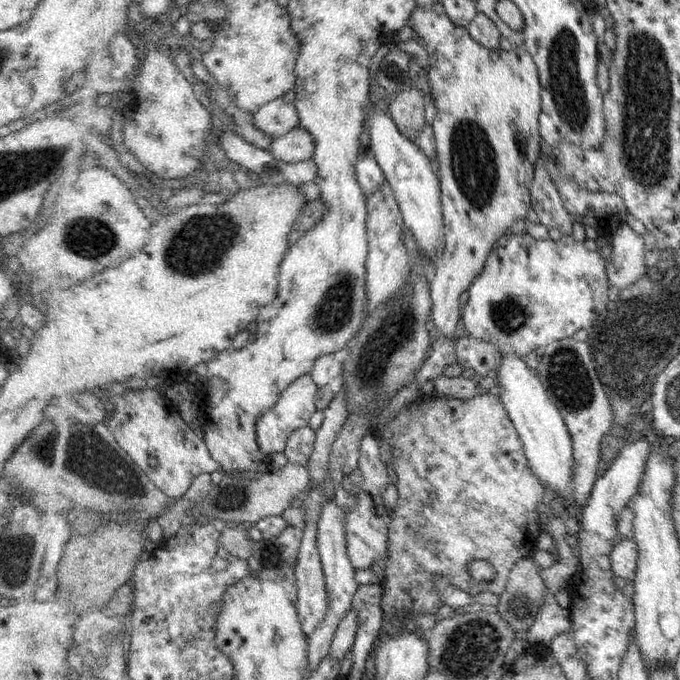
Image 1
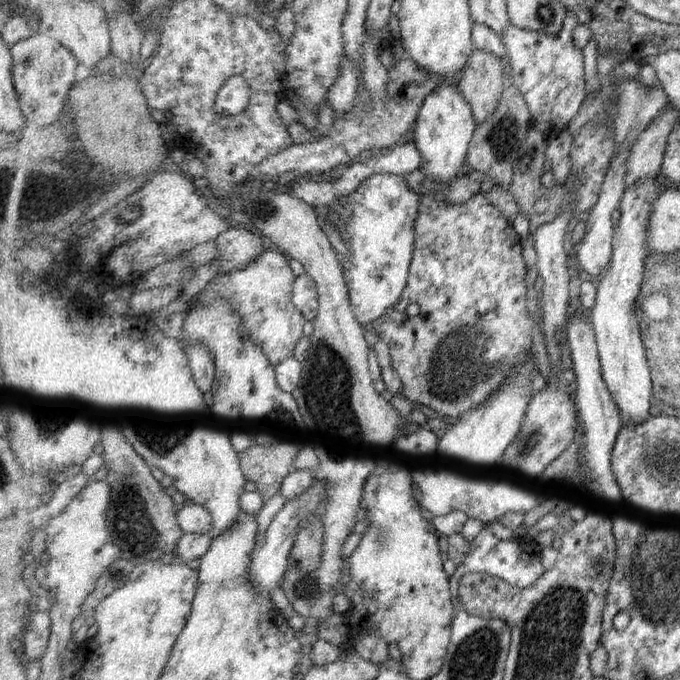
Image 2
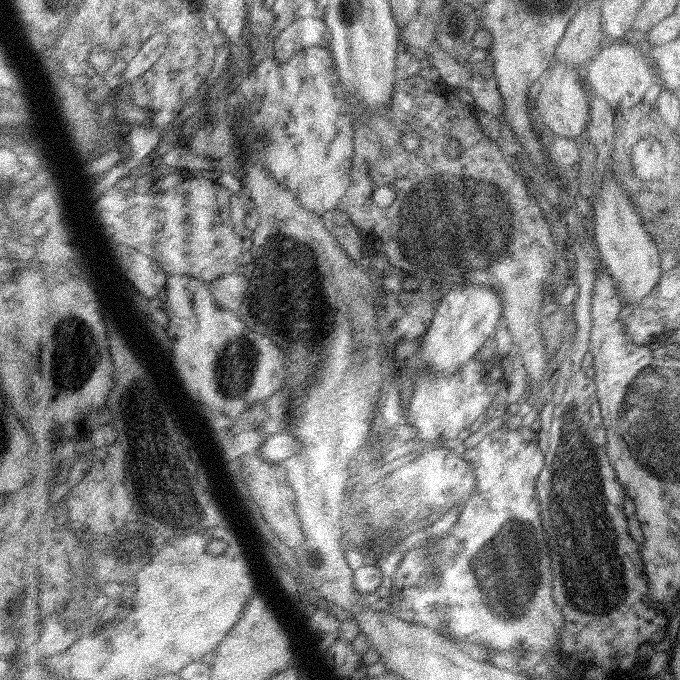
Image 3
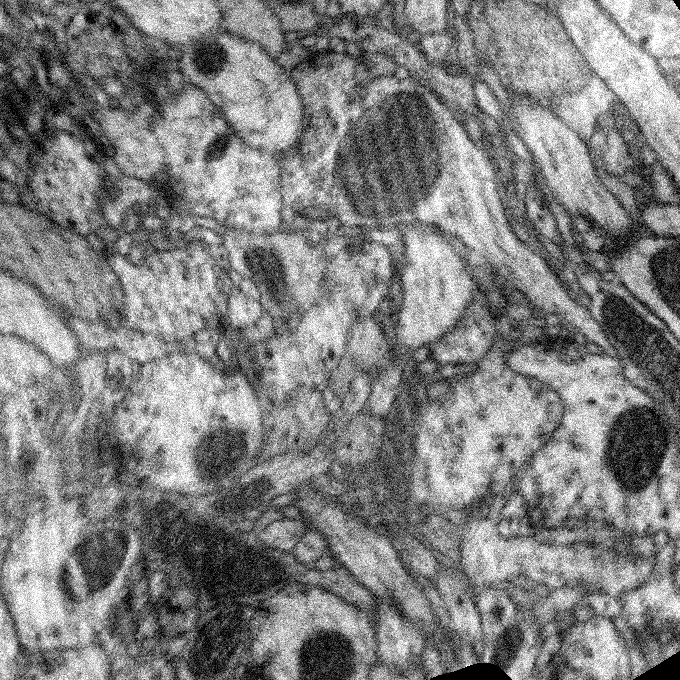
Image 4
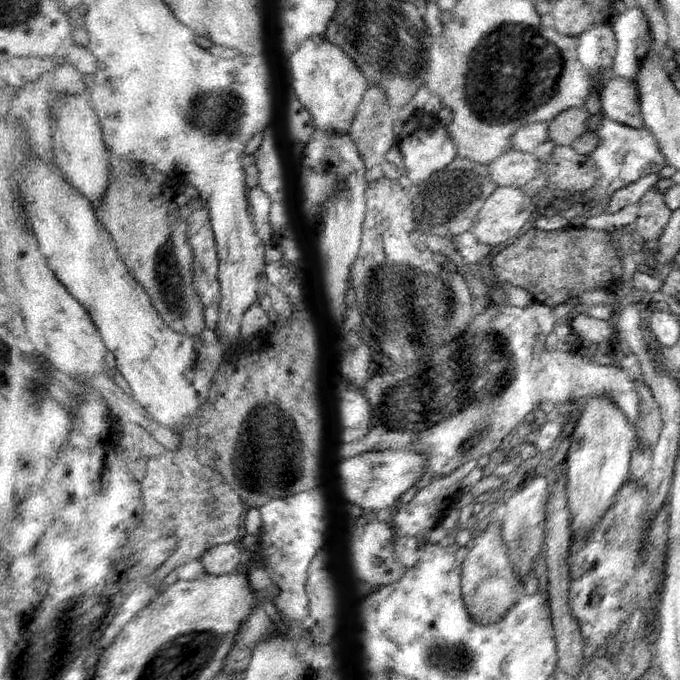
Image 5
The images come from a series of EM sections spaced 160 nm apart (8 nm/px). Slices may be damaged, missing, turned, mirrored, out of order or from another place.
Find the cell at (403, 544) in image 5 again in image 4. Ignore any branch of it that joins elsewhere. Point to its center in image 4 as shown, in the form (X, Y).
(617, 454)

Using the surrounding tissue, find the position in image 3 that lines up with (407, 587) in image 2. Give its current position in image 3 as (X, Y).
(410, 520)

